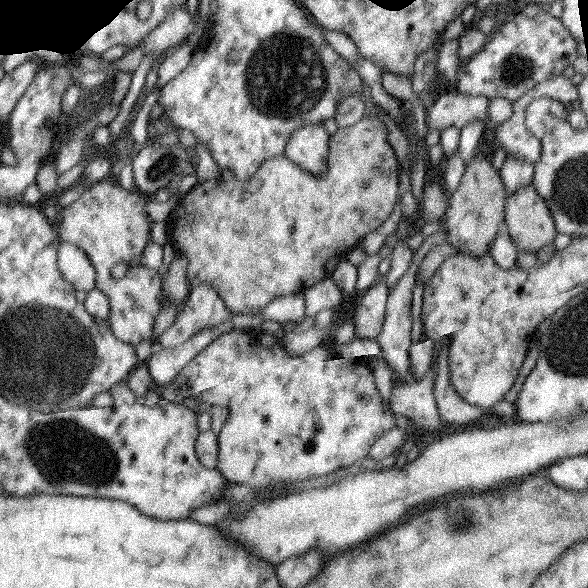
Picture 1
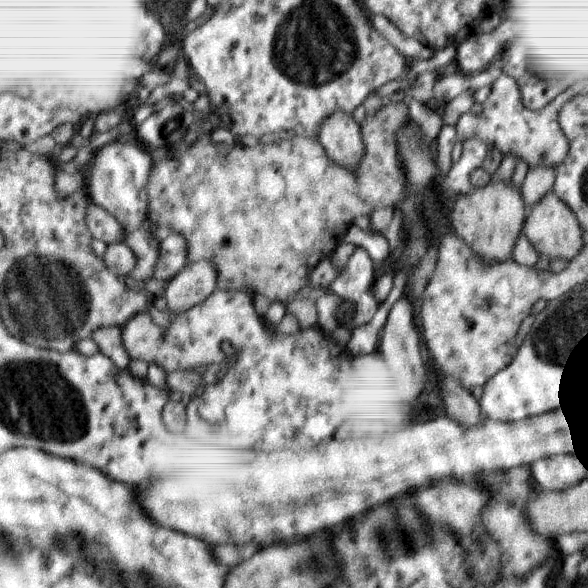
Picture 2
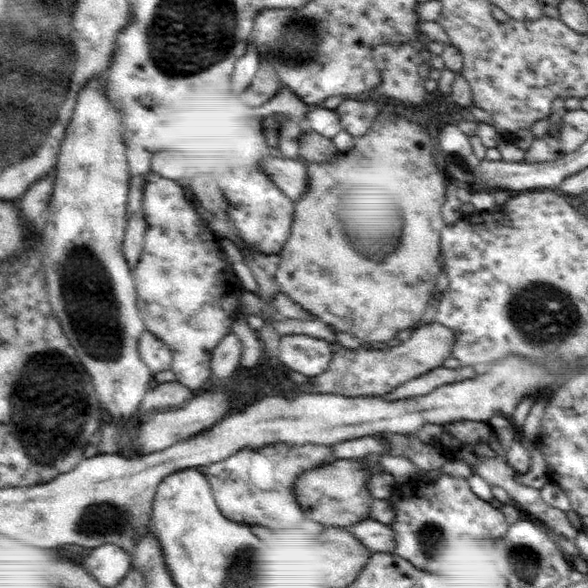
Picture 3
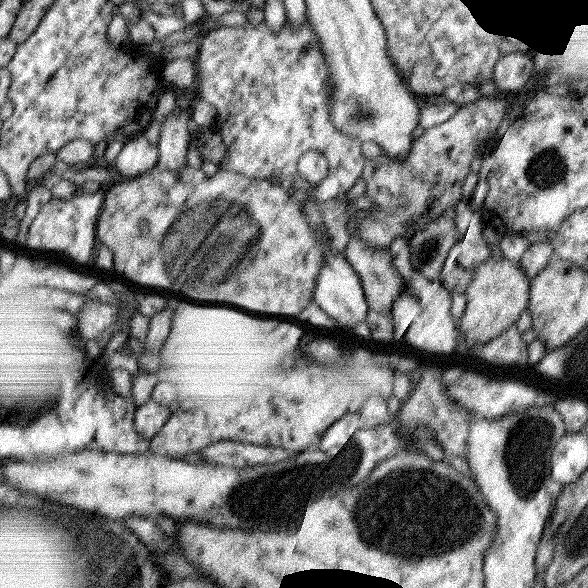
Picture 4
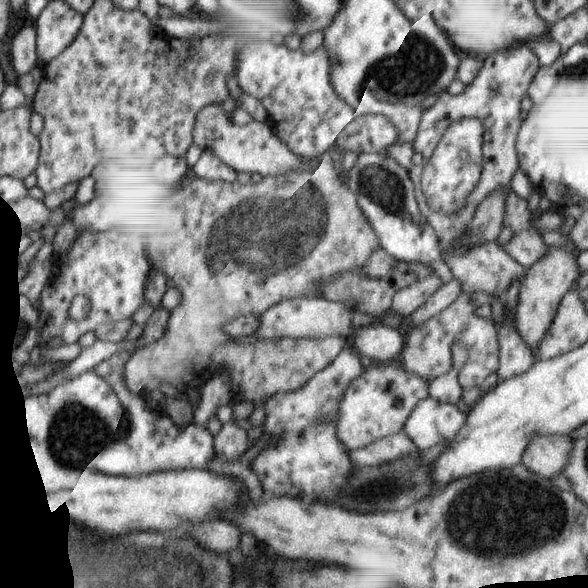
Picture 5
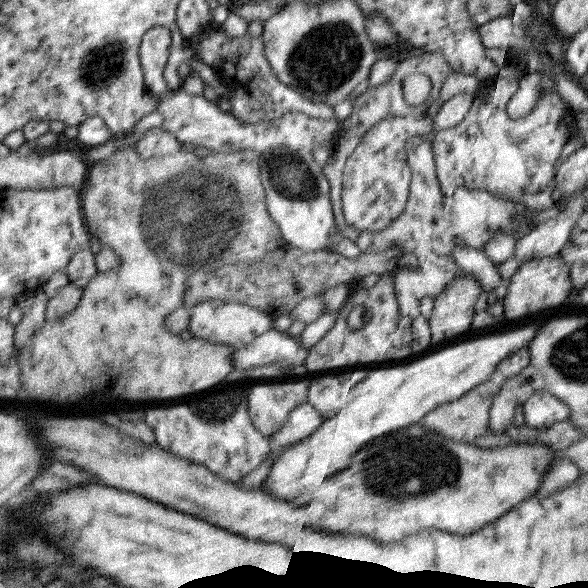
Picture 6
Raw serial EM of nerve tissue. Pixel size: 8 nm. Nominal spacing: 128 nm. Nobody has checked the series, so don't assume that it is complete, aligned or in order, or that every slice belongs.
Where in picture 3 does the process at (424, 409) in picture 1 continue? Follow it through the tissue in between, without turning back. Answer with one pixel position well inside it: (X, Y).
(226, 358)

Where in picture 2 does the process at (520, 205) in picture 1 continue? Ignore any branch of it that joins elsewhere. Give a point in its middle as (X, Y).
(553, 228)

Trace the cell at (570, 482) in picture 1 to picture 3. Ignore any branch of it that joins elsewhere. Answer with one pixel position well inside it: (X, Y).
(108, 565)

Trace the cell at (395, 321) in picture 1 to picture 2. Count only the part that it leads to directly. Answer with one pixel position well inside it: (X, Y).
(401, 350)

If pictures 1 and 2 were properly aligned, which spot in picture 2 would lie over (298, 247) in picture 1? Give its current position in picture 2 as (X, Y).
(315, 212)

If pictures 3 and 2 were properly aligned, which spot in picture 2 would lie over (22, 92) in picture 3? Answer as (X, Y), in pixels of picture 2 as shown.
(97, 569)

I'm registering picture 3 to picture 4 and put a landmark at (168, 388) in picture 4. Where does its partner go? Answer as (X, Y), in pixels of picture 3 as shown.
(192, 176)

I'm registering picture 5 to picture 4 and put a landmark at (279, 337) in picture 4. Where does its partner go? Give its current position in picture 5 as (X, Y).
(351, 330)

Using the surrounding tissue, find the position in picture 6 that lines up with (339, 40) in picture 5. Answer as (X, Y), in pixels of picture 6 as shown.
(283, 6)

